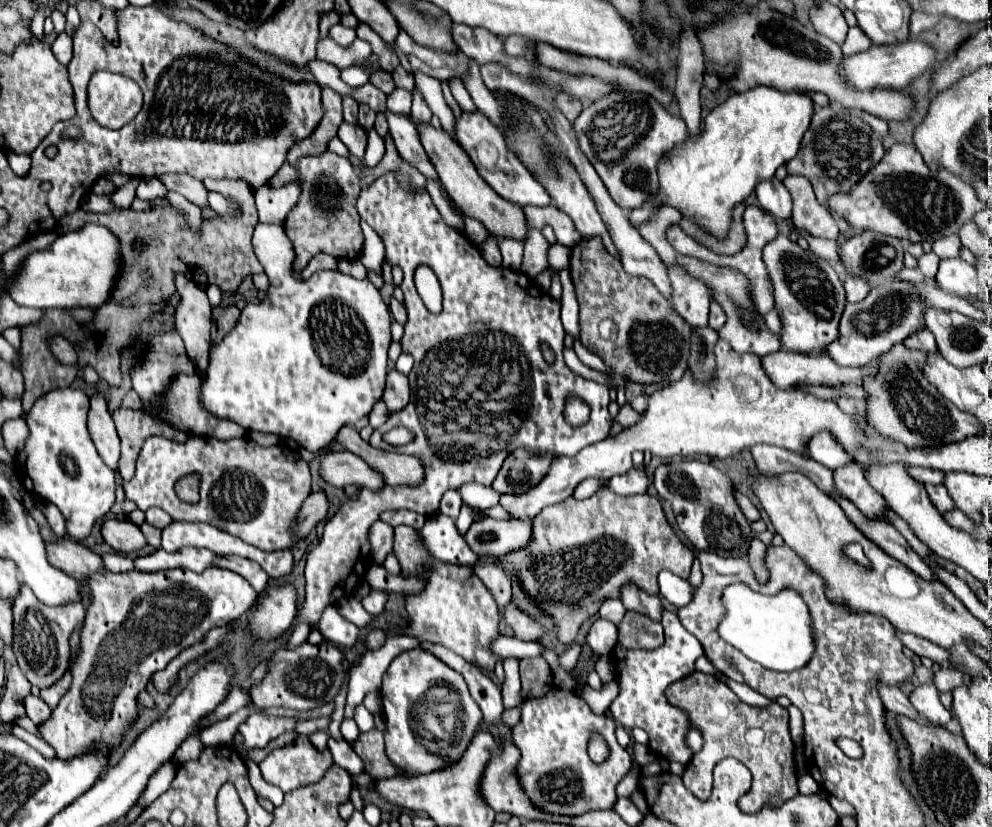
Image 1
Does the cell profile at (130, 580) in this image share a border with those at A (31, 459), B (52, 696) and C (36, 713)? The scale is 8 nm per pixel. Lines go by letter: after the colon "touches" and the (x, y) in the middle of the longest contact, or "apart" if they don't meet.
A: touches (73, 538)
B: touches (67, 690)
C: touches (46, 718)

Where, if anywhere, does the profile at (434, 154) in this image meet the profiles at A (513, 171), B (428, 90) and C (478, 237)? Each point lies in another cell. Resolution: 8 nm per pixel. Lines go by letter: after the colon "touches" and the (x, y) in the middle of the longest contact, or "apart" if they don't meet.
A: touches (481, 175)
B: touches (448, 132)
C: touches (478, 222)

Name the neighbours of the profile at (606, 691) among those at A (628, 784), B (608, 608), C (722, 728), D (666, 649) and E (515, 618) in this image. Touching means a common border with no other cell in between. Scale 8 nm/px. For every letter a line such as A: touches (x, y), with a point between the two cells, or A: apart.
A: apart
B: apart
C: apart
D: touches (617, 694)
E: apart

